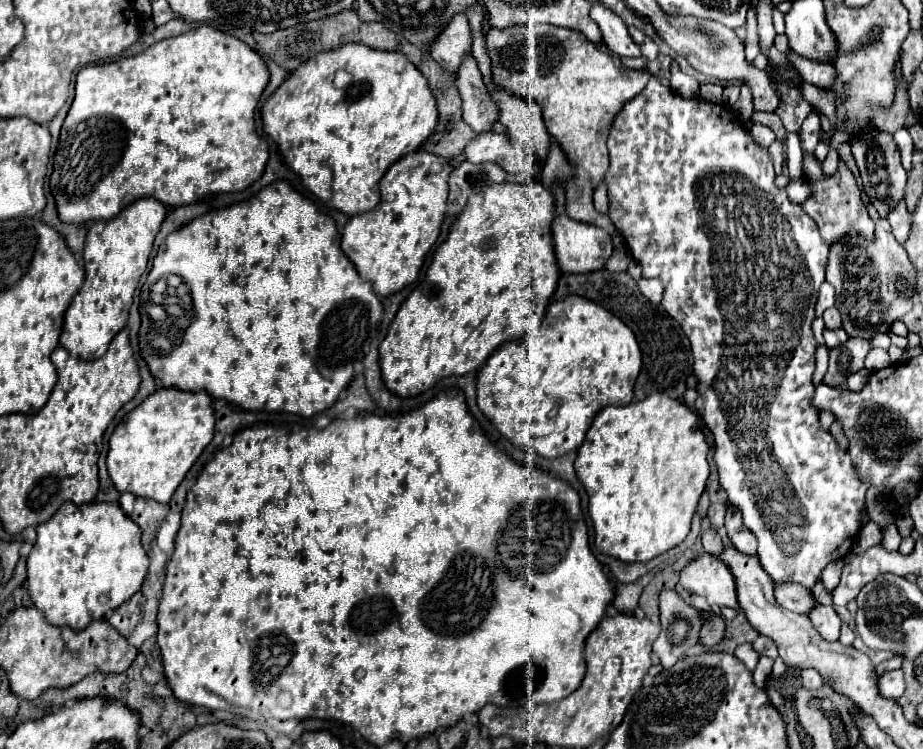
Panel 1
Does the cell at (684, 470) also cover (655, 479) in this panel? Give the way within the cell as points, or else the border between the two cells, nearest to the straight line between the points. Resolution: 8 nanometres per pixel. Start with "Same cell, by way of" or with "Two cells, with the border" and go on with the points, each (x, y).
Same cell, by way of (670, 468)

